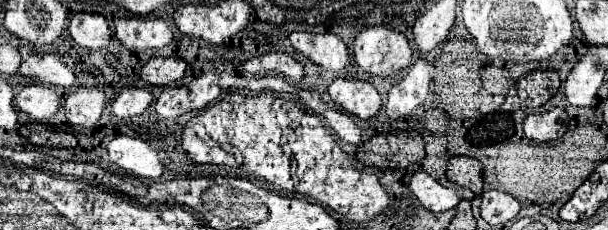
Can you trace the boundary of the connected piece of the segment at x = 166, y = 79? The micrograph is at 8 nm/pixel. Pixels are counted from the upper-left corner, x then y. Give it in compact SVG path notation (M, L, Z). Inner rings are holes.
M151 57L141 69L141 79L149 85L173 85L185 75L185 67L179 57Z

